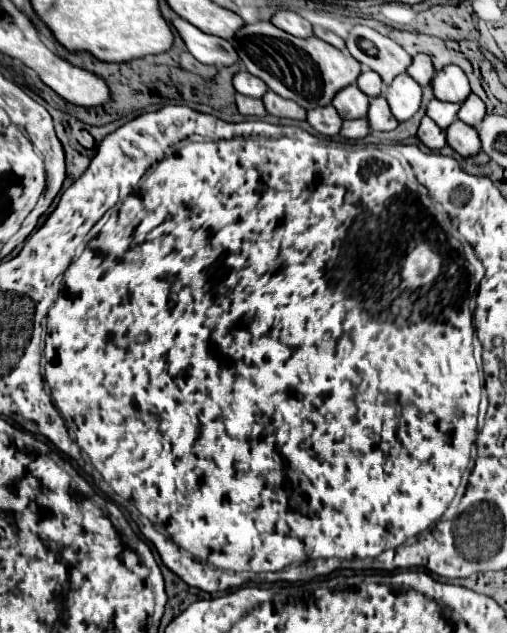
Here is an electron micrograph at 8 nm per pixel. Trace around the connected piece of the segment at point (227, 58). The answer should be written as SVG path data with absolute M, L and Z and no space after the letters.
M175 17L171 23L183 37L187 51L197 61L201 61L205 65L225 65L225 67L239 63L239 55L229 41L215 37L215 35L207 35L181 17Z

